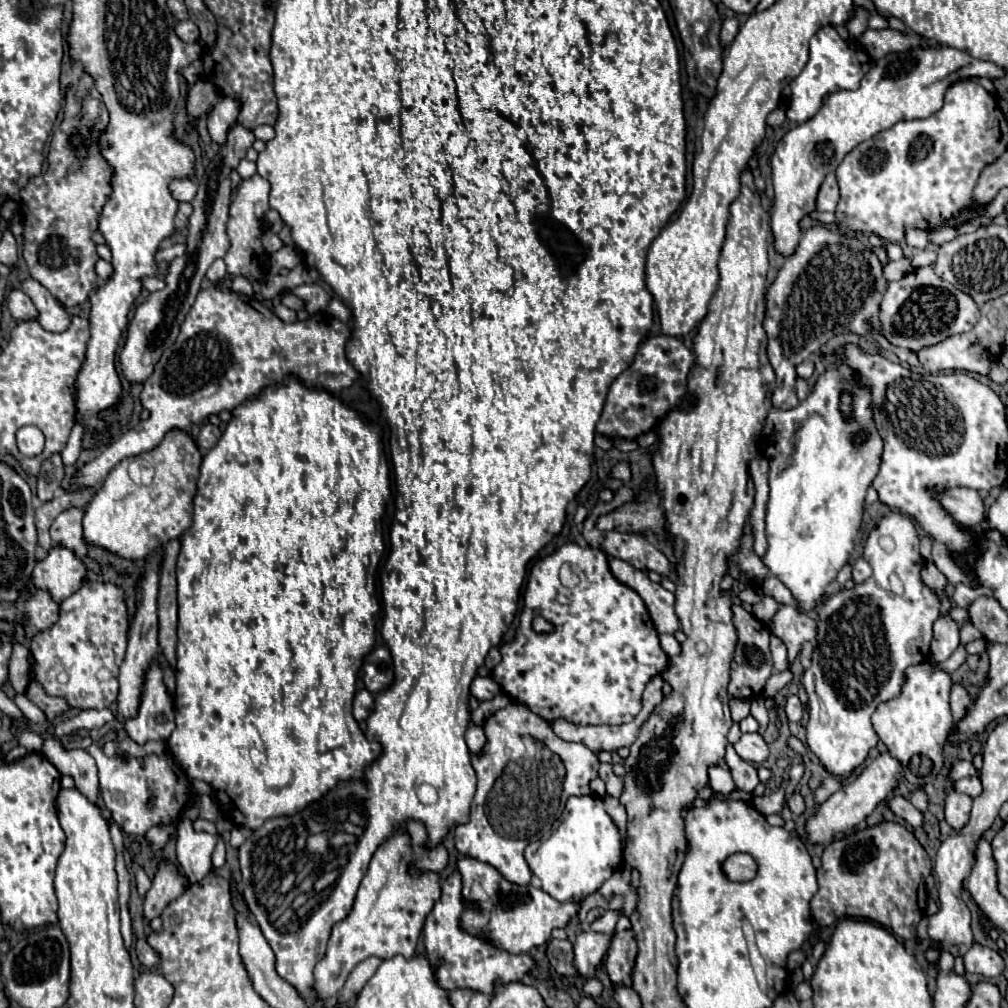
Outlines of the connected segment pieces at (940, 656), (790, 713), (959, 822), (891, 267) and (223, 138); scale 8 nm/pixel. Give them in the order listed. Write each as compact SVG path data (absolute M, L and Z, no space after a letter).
M941 614L933 626L931 658L943 662L953 654L957 646L959 646L959 624L949 614Z
M787 696L787 704L785 704L785 712L787 712L787 720L789 722L799 722L803 716L803 704L797 696Z
M955 790L947 792L947 800L945 800L945 820L947 824L955 830L961 832L963 824L967 824L969 816L971 816L971 798L965 794L959 794Z
M903 256L901 260L897 260L897 262L889 262L889 264L885 264L885 278L889 280L889 282L893 282L893 280L901 280L907 272L911 272L913 270L913 264L911 264L911 258L907 258L907 256Z
M221 96L207 116L207 130L213 142L221 146L227 142L227 132L237 124L237 114L239 114L239 102L229 96Z

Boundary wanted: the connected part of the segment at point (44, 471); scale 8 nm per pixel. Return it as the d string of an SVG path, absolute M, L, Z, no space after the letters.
M55 454L41 464L41 472L37 476L37 496L39 500L47 502L55 498L61 492L61 482L63 482L63 462L61 454Z

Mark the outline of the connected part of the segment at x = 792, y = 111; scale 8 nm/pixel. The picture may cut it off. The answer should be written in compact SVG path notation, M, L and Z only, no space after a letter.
M823 26L811 38L811 52L809 52L807 66L791 82L791 106L787 108L787 118L795 124L807 122L811 116L815 116L815 112L819 112L819 108L823 106L823 100L829 94L837 90L859 88L861 78L867 74L867 66L869 66L869 56L865 52L853 52L833 26Z

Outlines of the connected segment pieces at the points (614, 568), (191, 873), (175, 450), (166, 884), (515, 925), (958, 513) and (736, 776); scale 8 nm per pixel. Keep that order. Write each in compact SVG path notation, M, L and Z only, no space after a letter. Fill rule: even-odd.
M609 564L609 566L613 576L621 584L633 588L643 598L659 634L673 634L675 630L679 630L679 620L673 612L675 596L671 592L667 592L661 584L651 582L647 576L643 576L641 570L631 568L629 564Z
M181 820L177 824L177 860L183 876L195 884L211 872L211 854L217 844L215 834L197 832L193 820Z
M171 430L163 442L141 456L151 462L154 477L149 486L137 486L129 474L129 460L119 462L107 476L103 488L85 510L83 536L87 544L105 548L127 560L141 560L157 546L179 538L193 518L193 496L197 490L201 454L195 440L181 430Z
M161 862L153 878L153 886L145 896L145 906L143 906L145 918L151 920L159 916L171 900L175 900L185 892L185 888L187 888L187 880L177 874L177 868L173 864Z
M461 858L457 864L461 876L463 876L463 896L465 900L473 900L481 906L481 912L465 910L461 922L467 932L479 934L489 938L495 946L505 948L507 952L521 954L529 952L531 948L543 946L551 940L553 928L565 928L571 918L577 916L581 902L557 902L541 888L533 886L517 886L507 882L493 866L475 860L475 858ZM473 884L479 884L479 890L473 890Z
M945 488L935 494L941 508L963 528L975 526L983 520L983 500L971 488Z
M731 744L727 746L725 762L727 762L727 766L731 768L731 774L733 774L733 780L735 780L737 788L743 790L743 792L749 792L749 794L751 794L751 792L755 790L755 786L759 784L757 770L755 770L751 764L743 762L743 760L737 756L737 752L733 750Z

